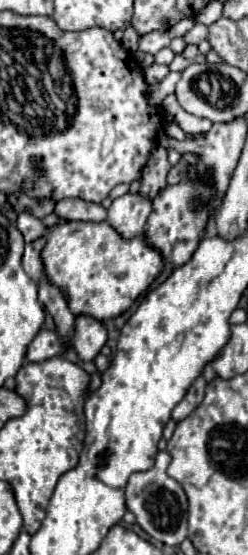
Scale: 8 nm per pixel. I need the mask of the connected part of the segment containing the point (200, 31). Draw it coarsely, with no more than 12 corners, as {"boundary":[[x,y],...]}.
{"boundary":[[195,23],[185,33],[185,43],[201,43],[207,37],[207,25]]}

